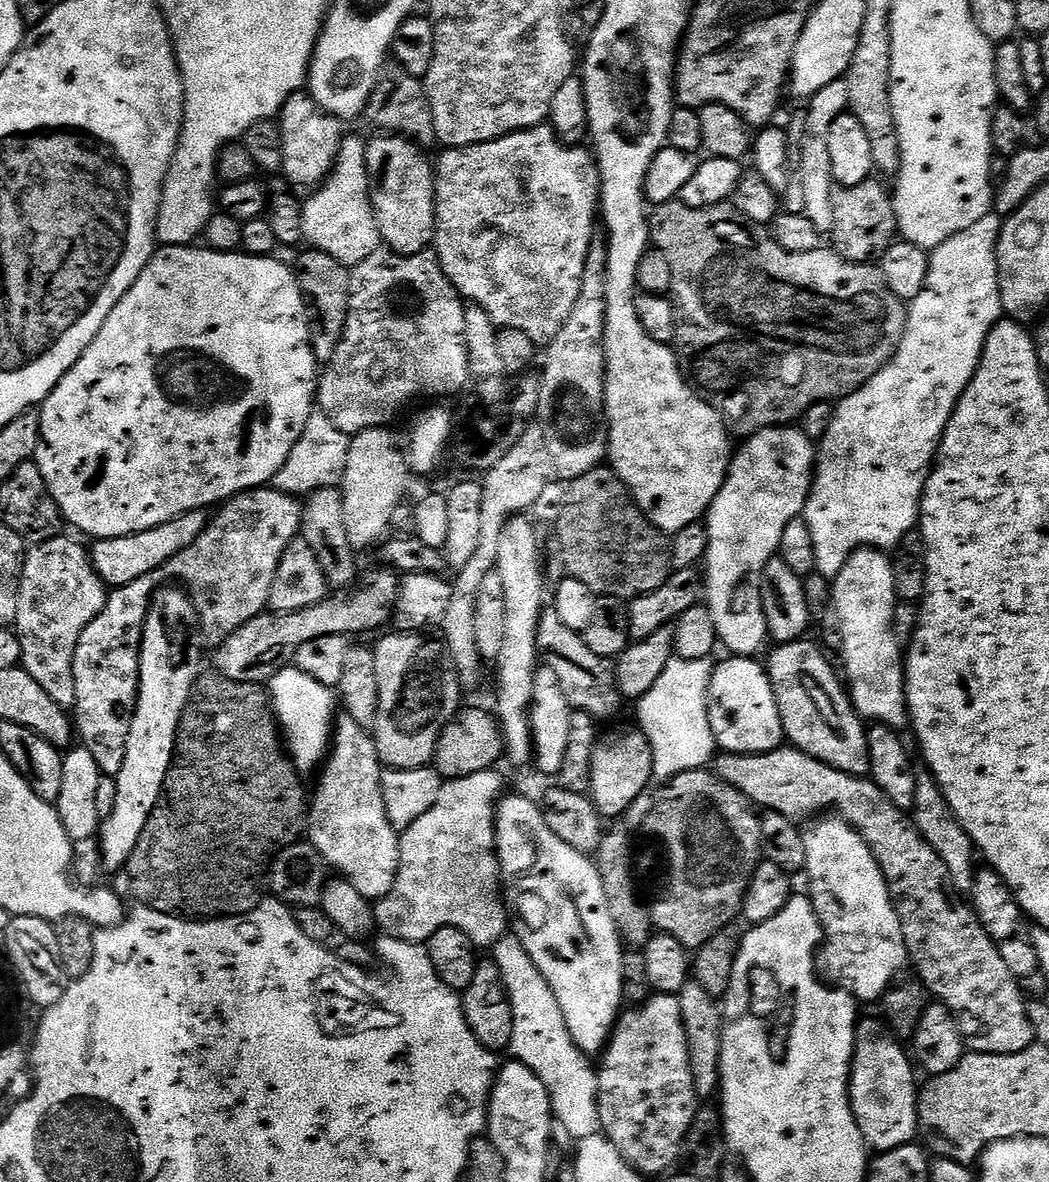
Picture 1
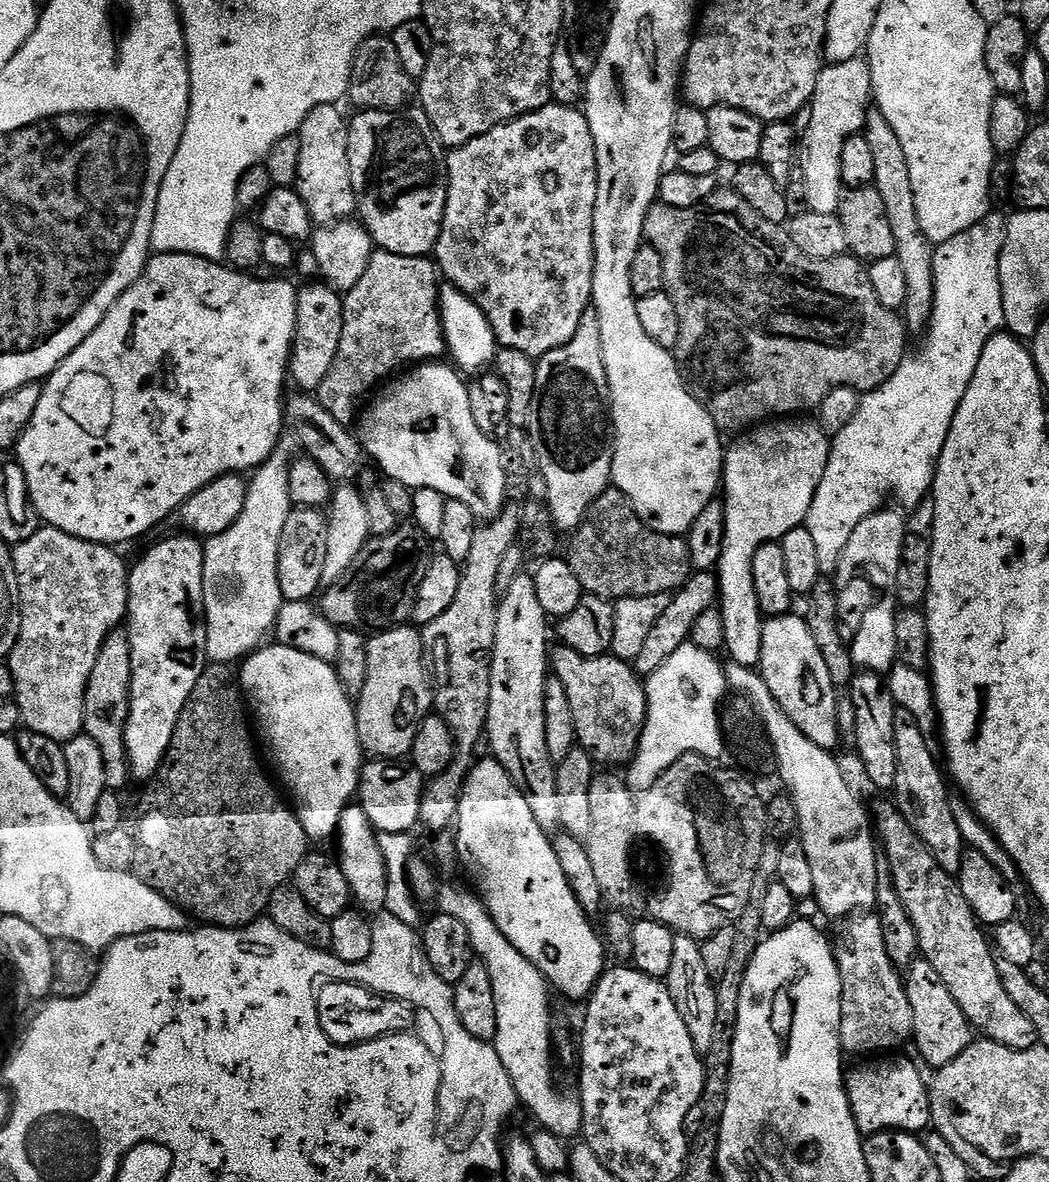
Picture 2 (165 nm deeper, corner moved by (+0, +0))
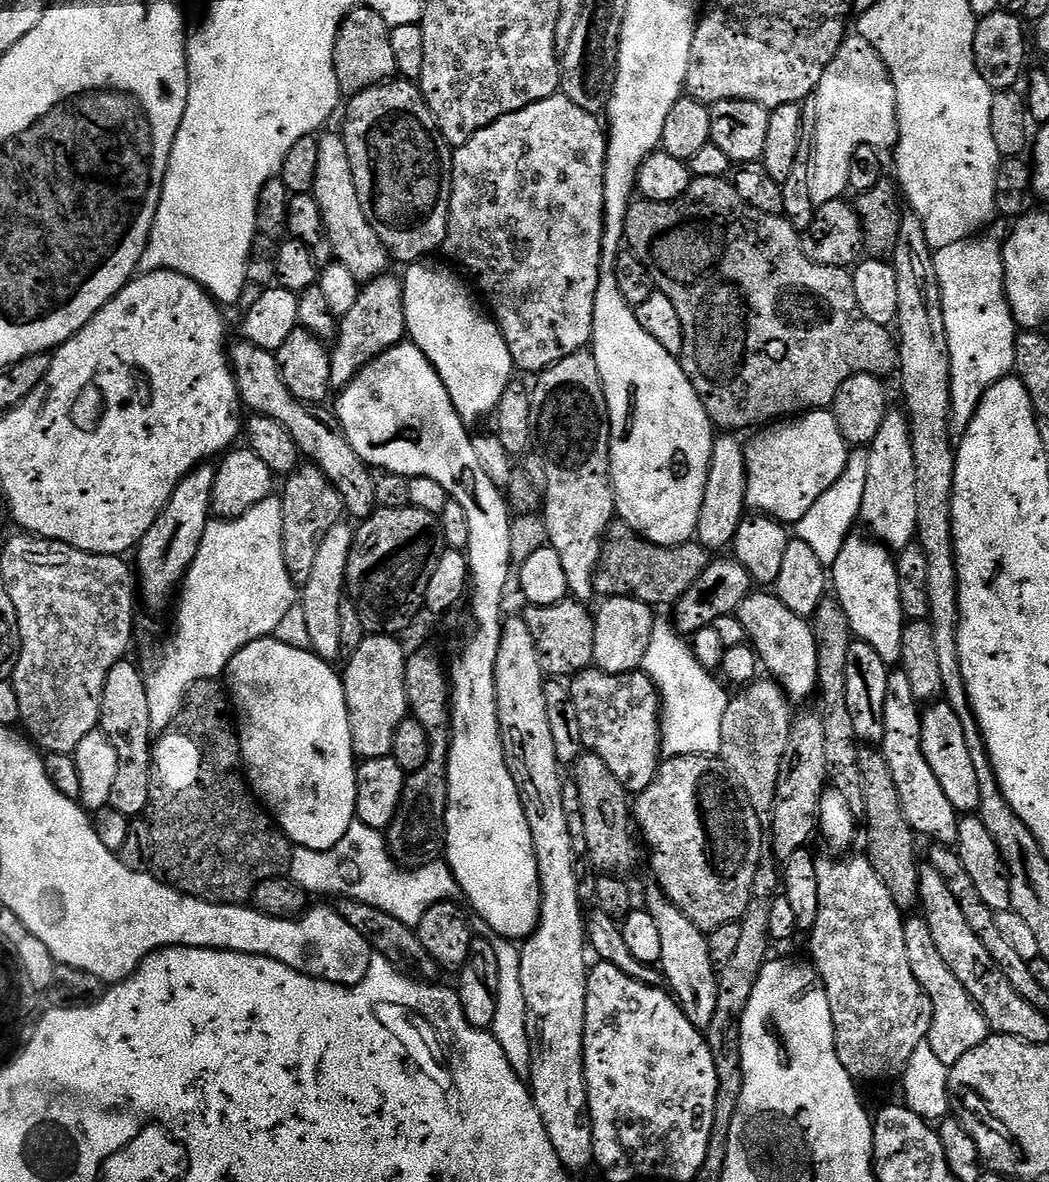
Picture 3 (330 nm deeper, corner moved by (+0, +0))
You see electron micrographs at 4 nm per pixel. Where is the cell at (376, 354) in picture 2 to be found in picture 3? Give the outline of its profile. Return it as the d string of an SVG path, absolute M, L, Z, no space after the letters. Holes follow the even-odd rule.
M392 274L367 281L358 294L358 302L350 309L350 314L339 317L336 339L331 347L330 385L343 390L366 365L379 358L386 350L405 339L404 285Z

